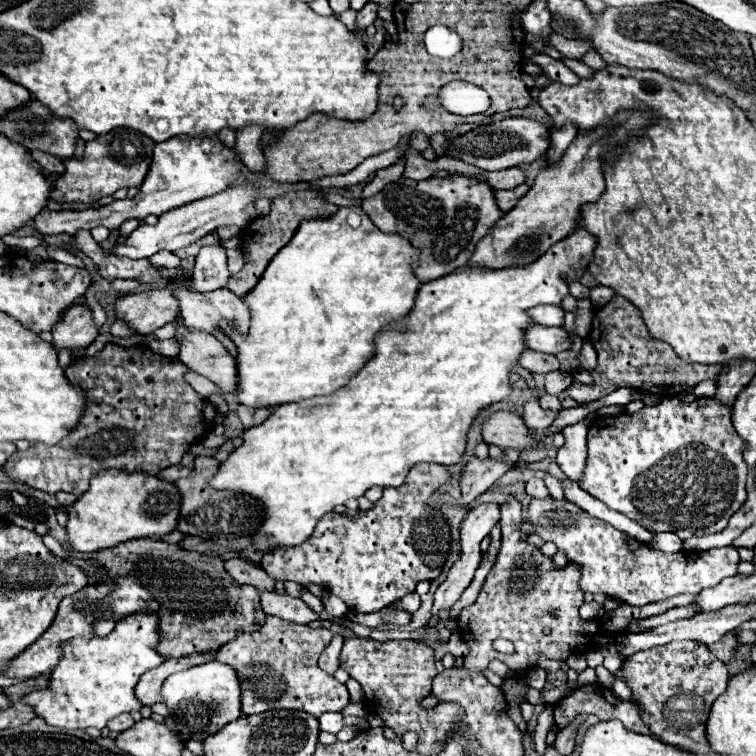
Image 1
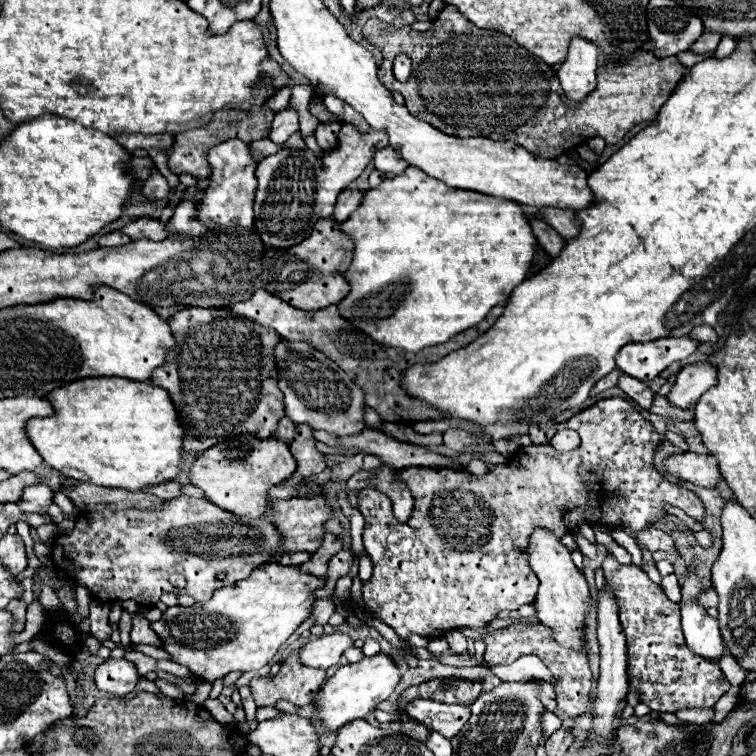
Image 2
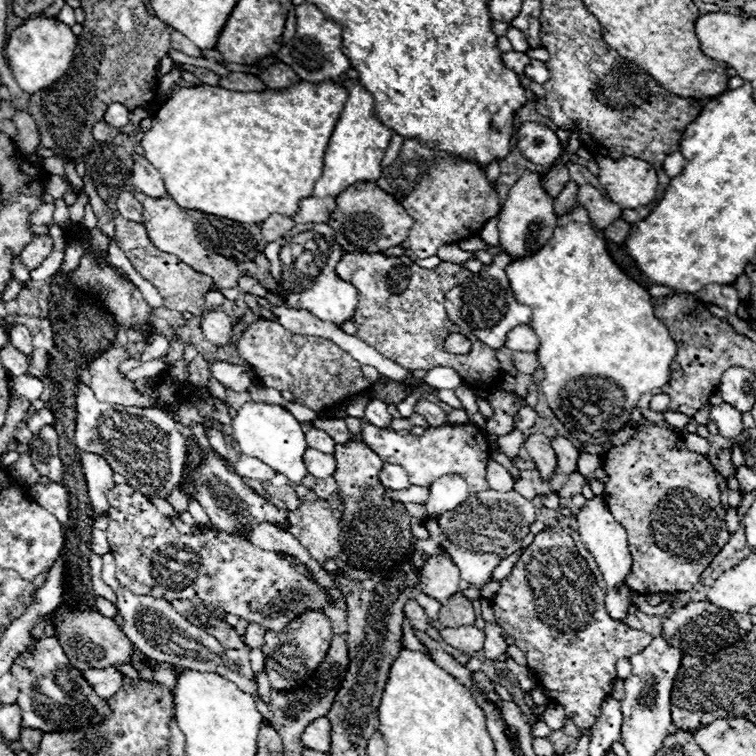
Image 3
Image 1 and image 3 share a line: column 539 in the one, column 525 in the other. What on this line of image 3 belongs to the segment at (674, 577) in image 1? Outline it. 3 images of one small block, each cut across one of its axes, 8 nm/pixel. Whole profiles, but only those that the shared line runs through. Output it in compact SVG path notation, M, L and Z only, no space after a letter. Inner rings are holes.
M486 490L470 494L468 500L460 504L460 508L454 508L452 512L444 512L442 516L438 516L440 530L446 536L442 548L458 566L462 580L484 586L492 570L500 564L500 560L522 548L522 538L528 534L528 526L534 522L534 516L536 512L532 502L522 498L516 490Z

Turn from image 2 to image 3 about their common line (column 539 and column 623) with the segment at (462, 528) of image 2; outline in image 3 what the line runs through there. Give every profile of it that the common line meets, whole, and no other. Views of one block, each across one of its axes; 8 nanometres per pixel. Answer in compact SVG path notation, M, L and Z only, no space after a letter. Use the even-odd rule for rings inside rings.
M646 424L638 428L638 432L624 446L610 448L602 458L602 468L608 476L608 482L604 482L604 500L608 502L614 520L624 526L628 534L628 550L632 554L632 568L624 584L632 592L644 594L674 594L692 590L712 558L716 558L716 554L730 540L714 466L702 458L702 454L686 450L680 432L666 426Z

